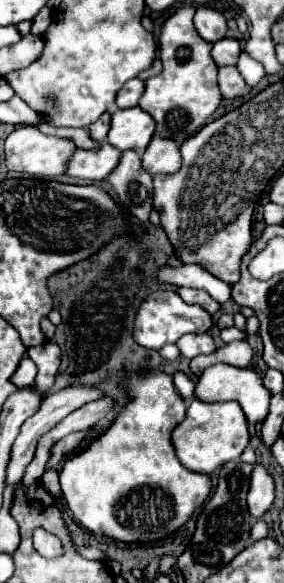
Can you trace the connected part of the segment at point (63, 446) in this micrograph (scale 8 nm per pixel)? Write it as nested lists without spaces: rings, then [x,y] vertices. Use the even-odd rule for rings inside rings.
[[[84,429],[84,431],[78,431],[78,433],[70,433],[68,437],[60,439],[52,451],[50,451],[50,459],[46,463],[46,469],[58,469],[58,465],[72,453],[76,453],[80,449],[80,443],[88,437],[94,435],[94,429]]]

